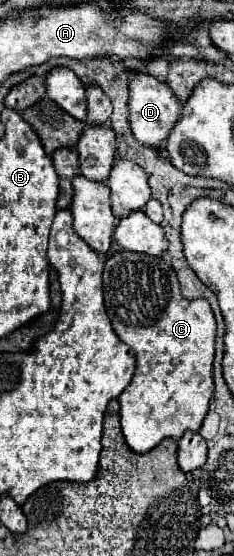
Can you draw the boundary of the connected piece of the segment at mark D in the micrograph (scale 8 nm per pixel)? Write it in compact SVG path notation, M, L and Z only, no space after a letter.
M136 73L130 83L130 127L138 143L146 147L156 147L160 149L162 143L166 143L168 131L176 125L176 119L180 117L182 105L174 97L172 89L166 83L160 83L156 77L148 73Z

